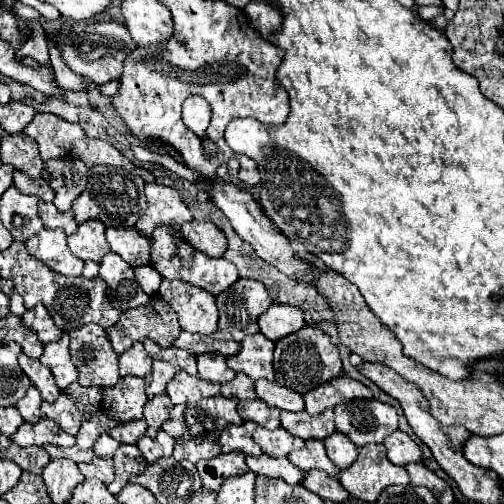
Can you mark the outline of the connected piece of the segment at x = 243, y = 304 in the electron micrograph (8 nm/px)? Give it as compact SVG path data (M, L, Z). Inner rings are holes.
M238 279L228 291L216 297L220 329L228 331L236 343L258 333L258 317L272 305L266 287L254 279Z

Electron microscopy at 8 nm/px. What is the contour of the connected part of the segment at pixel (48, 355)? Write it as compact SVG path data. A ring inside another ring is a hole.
M64 333L60 341L56 343L48 343L44 345L44 353L40 357L40 363L50 367L50 371L56 377L56 385L58 389L66 389L70 383L76 381L76 369L70 361L70 353L68 353L68 335Z

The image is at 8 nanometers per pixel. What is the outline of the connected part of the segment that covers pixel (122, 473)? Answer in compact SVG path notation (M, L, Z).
M120 445L114 455L114 469L116 469L116 479L108 485L108 491L112 495L120 493L122 487L128 483L132 475L140 475L146 467L146 459L142 457L140 449L136 445Z

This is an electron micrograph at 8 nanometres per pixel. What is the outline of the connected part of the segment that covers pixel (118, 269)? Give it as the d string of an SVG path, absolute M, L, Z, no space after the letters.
M108 253L100 261L100 277L108 285L110 305L118 311L128 311L150 301L134 279L134 269L116 253Z

